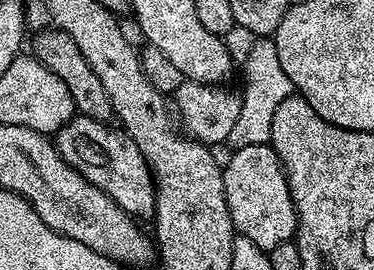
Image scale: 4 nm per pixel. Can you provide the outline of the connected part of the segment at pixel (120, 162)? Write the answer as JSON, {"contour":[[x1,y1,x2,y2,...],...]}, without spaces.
{"contour":[[75,115,55,135,57,154,65,160,75,171,79,171,95,187,99,187,108,197,113,197,119,207,134,219,152,218,155,204,155,186,153,184,153,173,147,167,147,159,143,151,131,140,120,128,104,121,96,121,90,117]]}

